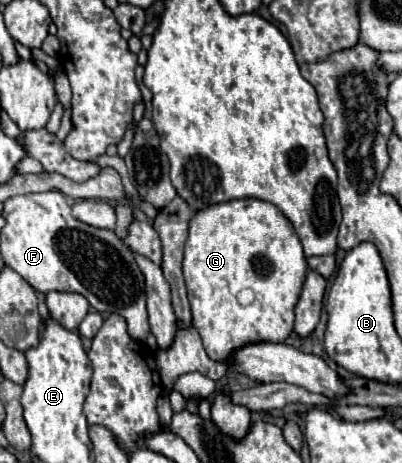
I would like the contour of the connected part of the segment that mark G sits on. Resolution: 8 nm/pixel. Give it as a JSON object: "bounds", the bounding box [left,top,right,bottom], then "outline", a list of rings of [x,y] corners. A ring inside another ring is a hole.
{"bounds":[184,198,308,364],"outline":[[[256,198],[230,200],[200,210],[190,220],[190,234],[184,250],[184,278],[192,306],[192,326],[196,326],[206,354],[228,364],[236,350],[256,342],[282,344],[294,328],[294,306],[298,304],[304,276],[308,272],[302,244],[292,232],[284,214],[268,202]]]}

